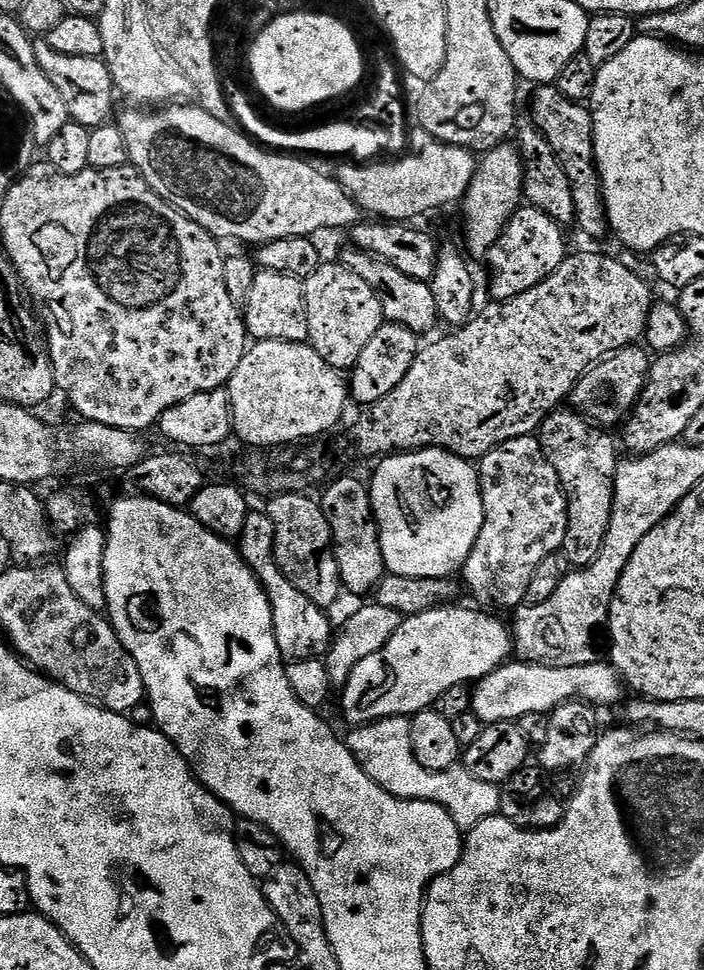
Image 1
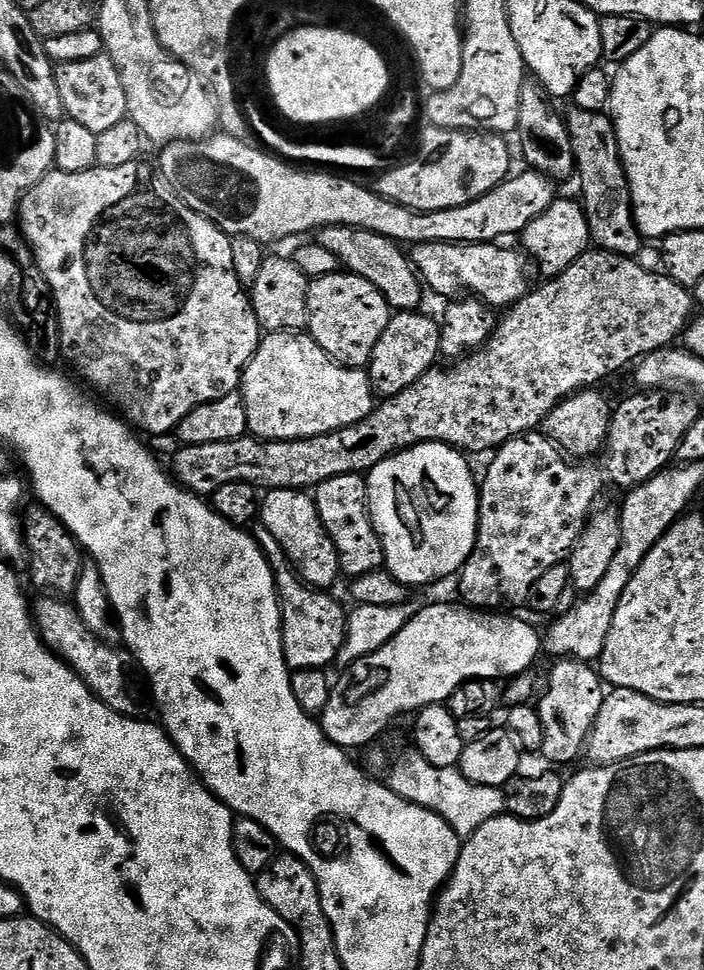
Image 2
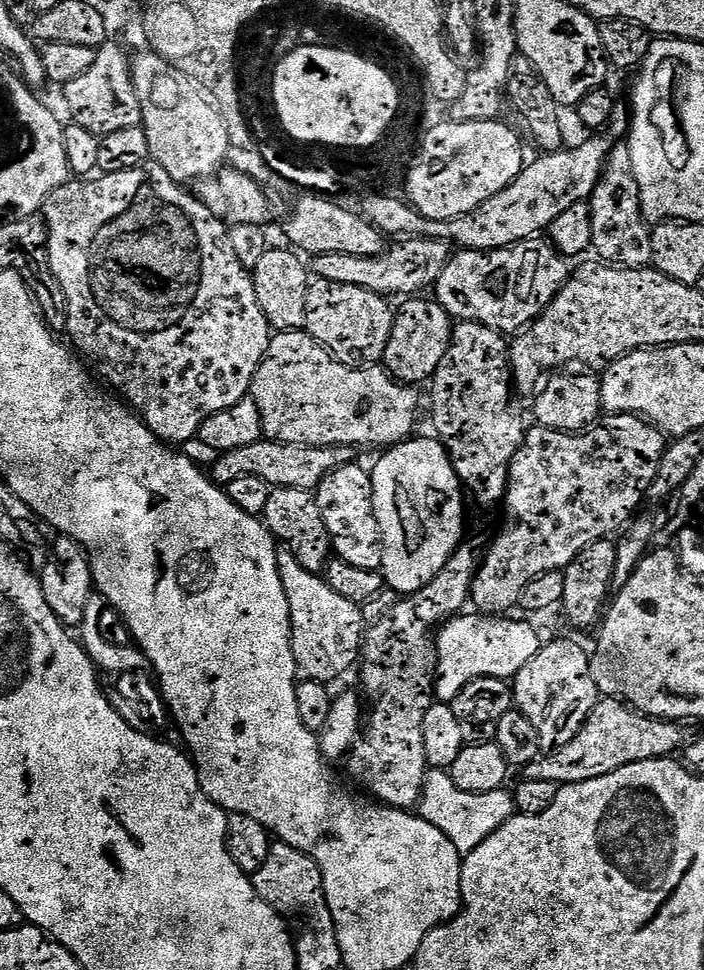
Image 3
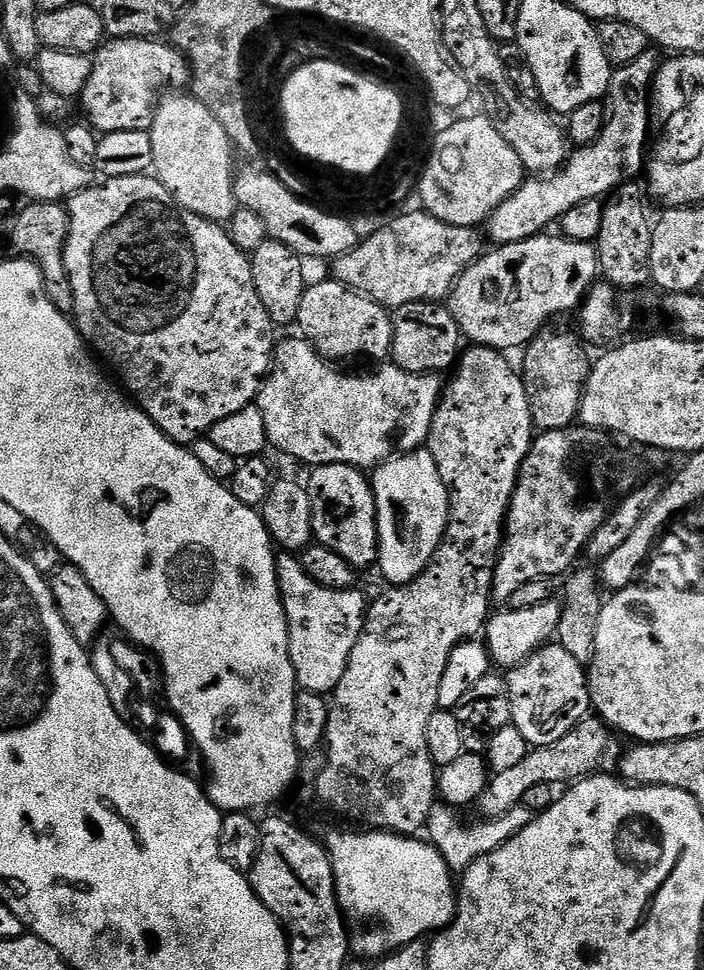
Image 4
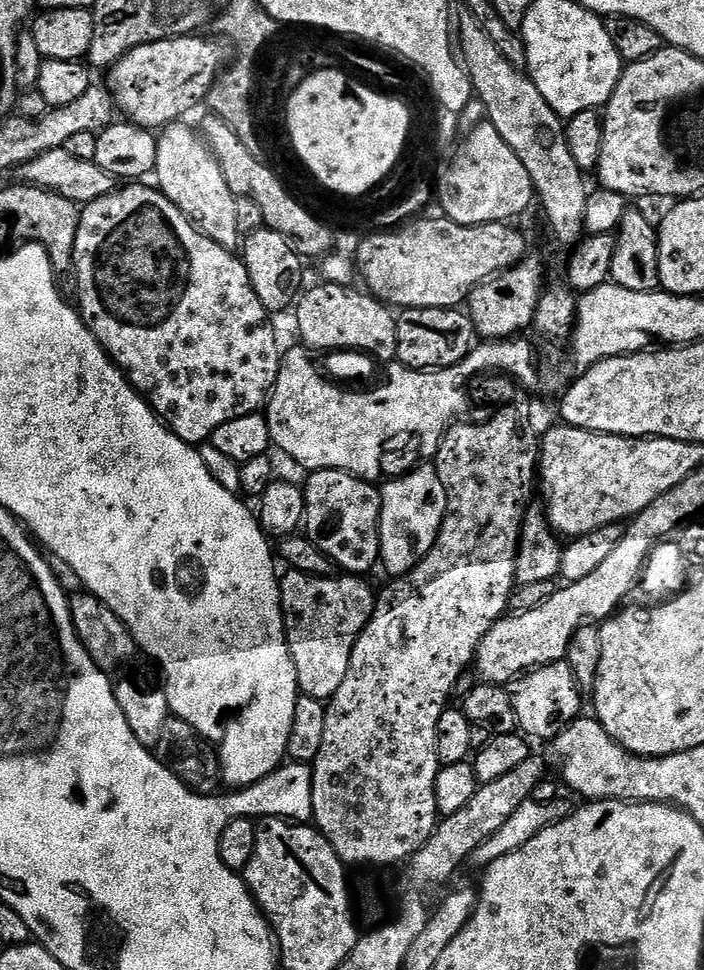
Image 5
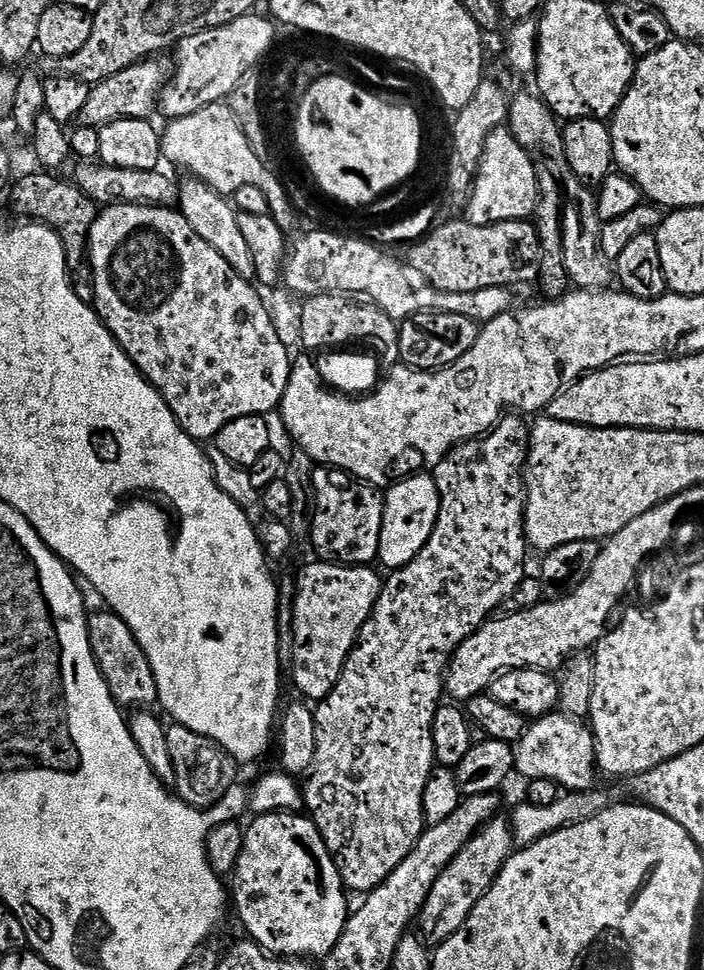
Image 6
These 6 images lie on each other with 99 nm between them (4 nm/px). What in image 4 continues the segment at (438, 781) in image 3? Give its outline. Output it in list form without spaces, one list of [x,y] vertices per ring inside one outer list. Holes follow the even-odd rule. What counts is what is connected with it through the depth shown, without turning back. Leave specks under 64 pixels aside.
[[[444,802],[437,803],[432,809],[432,816],[428,819],[426,829],[427,839],[439,849],[448,868],[454,874],[462,874],[478,858],[489,856],[498,846],[502,846],[514,834],[518,834],[527,824],[534,819],[534,813],[531,812],[523,803],[514,806],[504,816],[493,816],[491,818],[477,819],[477,824],[464,824],[464,820],[459,816],[461,814],[455,807],[449,807]]]

